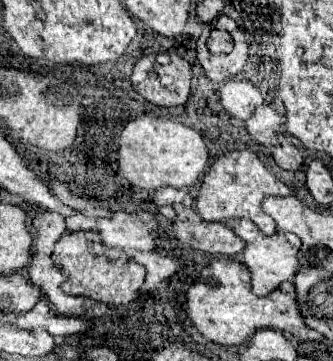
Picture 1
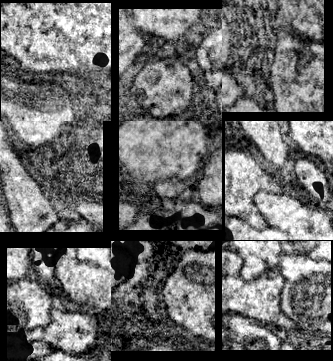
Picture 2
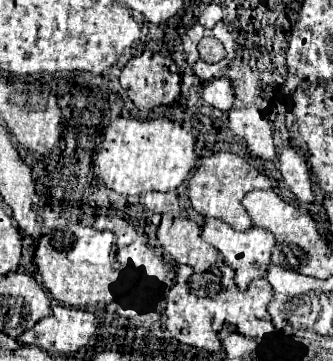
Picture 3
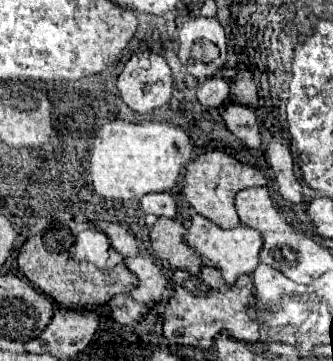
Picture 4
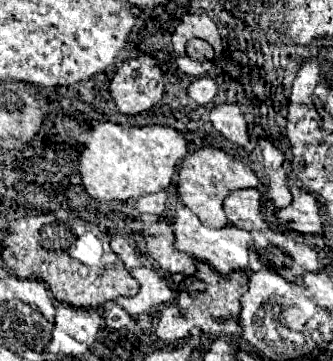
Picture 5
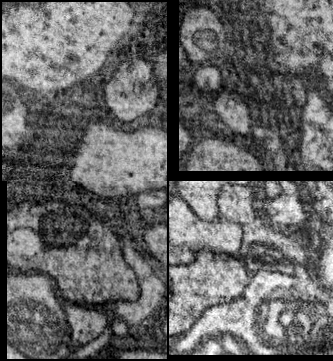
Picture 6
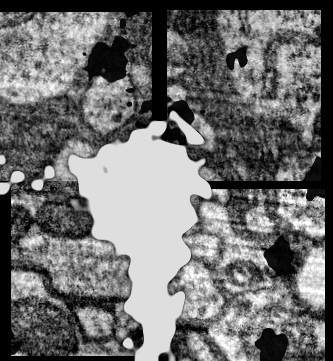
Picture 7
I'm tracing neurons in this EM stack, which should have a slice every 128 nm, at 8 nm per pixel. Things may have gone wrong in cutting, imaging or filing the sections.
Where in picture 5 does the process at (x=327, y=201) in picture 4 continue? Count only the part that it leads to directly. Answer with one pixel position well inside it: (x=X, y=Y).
(x=303, y=216)

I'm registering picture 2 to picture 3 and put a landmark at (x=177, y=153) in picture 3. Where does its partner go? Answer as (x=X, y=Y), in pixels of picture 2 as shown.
(x=184, y=142)

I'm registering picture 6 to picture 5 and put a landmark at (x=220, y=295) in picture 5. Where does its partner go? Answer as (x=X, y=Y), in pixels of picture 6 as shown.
(x=222, y=289)

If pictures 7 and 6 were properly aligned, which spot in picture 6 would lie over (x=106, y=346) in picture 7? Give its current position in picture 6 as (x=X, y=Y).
(x=103, y=350)

